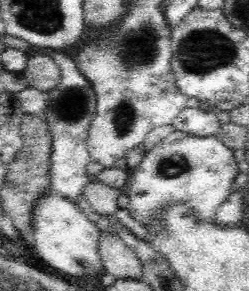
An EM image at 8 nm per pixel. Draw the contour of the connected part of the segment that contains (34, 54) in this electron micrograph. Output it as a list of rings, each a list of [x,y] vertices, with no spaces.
[[[31,47],[27,52],[27,66],[21,73],[29,87],[42,91],[52,90],[61,78],[59,65],[47,54],[40,54],[37,48]]]

